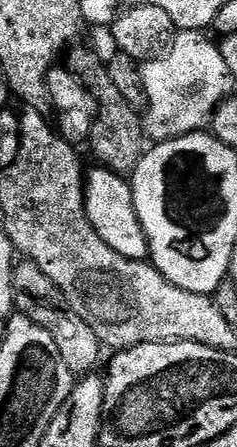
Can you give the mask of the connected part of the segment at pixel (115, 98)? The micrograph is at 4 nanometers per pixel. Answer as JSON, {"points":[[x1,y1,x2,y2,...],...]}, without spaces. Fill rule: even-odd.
{"points":[[77,44,68,51,67,69,73,73,81,83,91,91,97,98,97,119,91,128,91,136,87,143,90,150,98,158,100,165,107,170,115,170,118,174,125,176,137,169,141,161,143,151,147,146,144,128,142,126,142,115,127,100,123,100,119,88,111,84,108,65,93,50]]}

